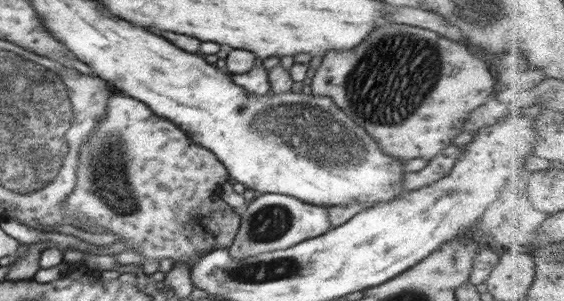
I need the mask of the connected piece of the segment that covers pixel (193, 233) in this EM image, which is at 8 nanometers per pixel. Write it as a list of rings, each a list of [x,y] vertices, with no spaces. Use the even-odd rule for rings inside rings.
[[[123,93],[121,95],[111,95],[109,96],[109,109],[107,109],[107,117],[97,125],[97,129],[93,131],[89,143],[81,145],[78,153],[79,167],[77,167],[77,183],[75,188],[72,189],[72,192],[67,195],[65,201],[63,201],[64,213],[73,219],[73,225],[77,228],[85,229],[84,225],[81,223],[82,217],[87,217],[89,220],[94,220],[98,227],[103,227],[108,229],[105,232],[117,233],[121,235],[122,239],[119,239],[119,242],[125,242],[129,246],[133,246],[132,251],[135,254],[143,256],[145,259],[173,259],[173,261],[189,261],[191,257],[197,256],[197,253],[209,253],[215,249],[225,249],[228,250],[233,244],[235,237],[237,235],[238,229],[240,228],[241,223],[241,214],[239,210],[232,208],[228,203],[223,201],[221,197],[222,186],[230,181],[228,172],[225,167],[220,163],[220,161],[210,153],[207,149],[199,146],[198,144],[193,143],[187,135],[177,125],[173,125],[171,121],[157,117],[149,111],[149,107],[145,107],[143,103],[135,101],[131,96],[127,96]],[[143,159],[147,159],[147,163],[179,163],[179,165],[143,165]]]

